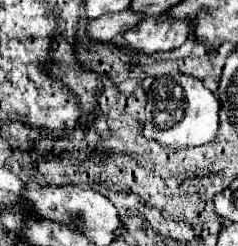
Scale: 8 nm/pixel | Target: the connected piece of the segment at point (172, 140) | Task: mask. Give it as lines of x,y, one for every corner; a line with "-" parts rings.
169,73
159,77
151,85
147,97
149,101
145,107
145,127
143,127
145,137
157,139
163,147
169,149
197,147
215,139
221,103
217,95
203,85
203,79
193,77
189,73

